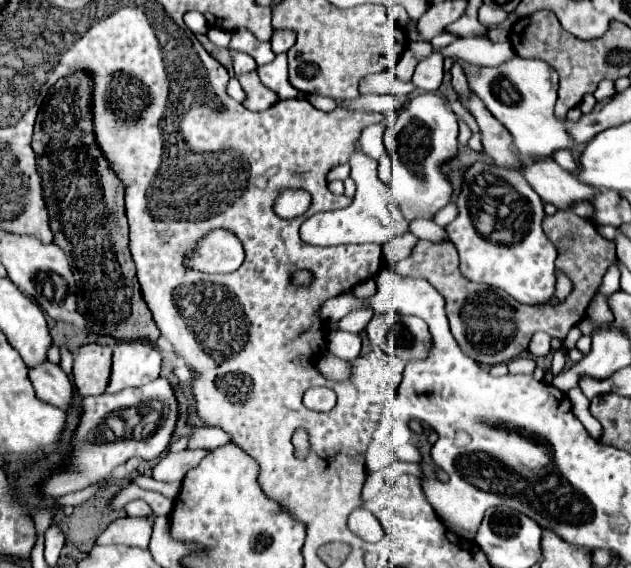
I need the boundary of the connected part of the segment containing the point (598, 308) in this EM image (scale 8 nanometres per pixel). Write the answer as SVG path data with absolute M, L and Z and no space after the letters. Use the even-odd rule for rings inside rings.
M597 294L597 296L593 298L593 302L589 304L589 308L587 308L587 316L589 316L593 322L613 322L613 312L611 312L611 308L609 308L607 296Z

